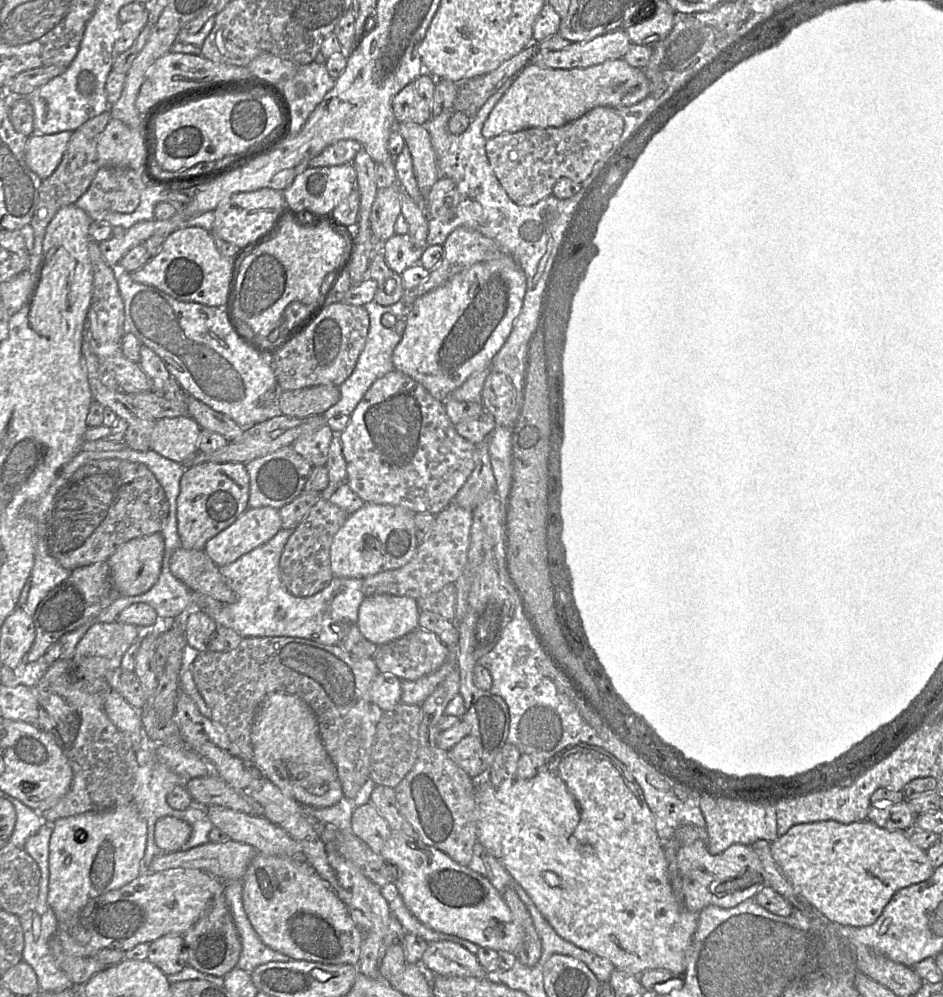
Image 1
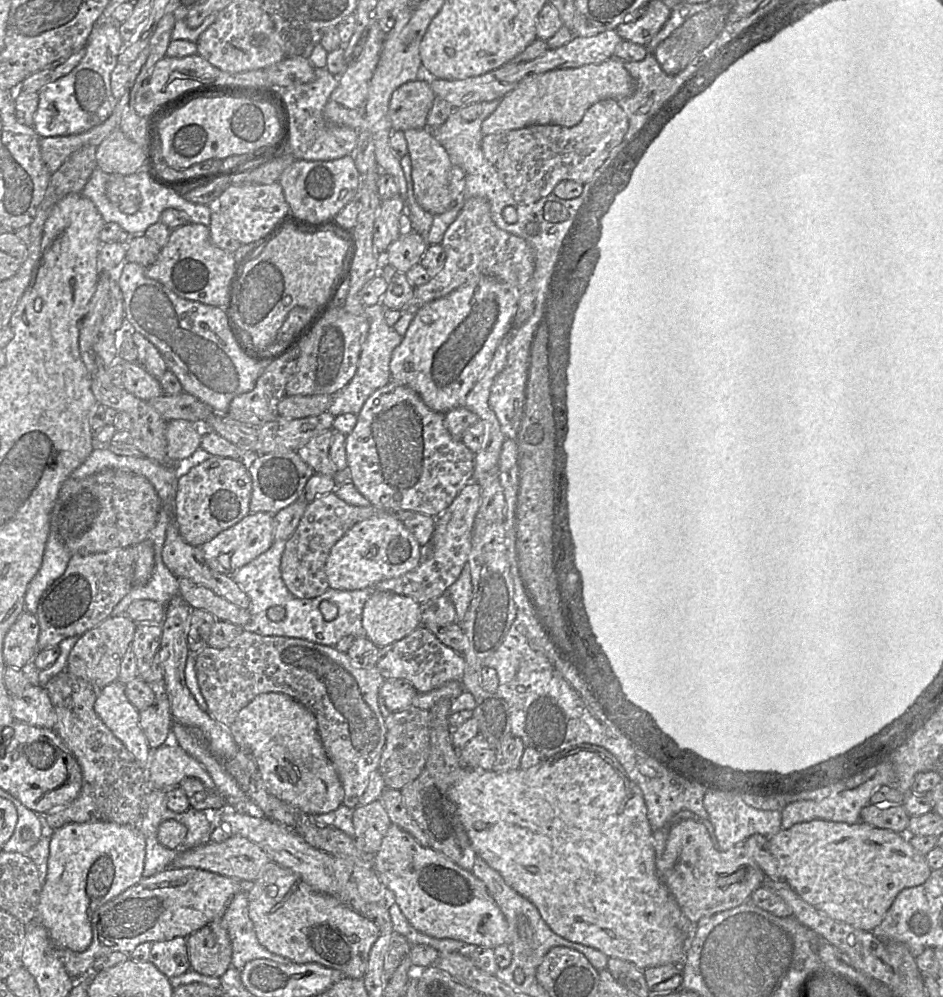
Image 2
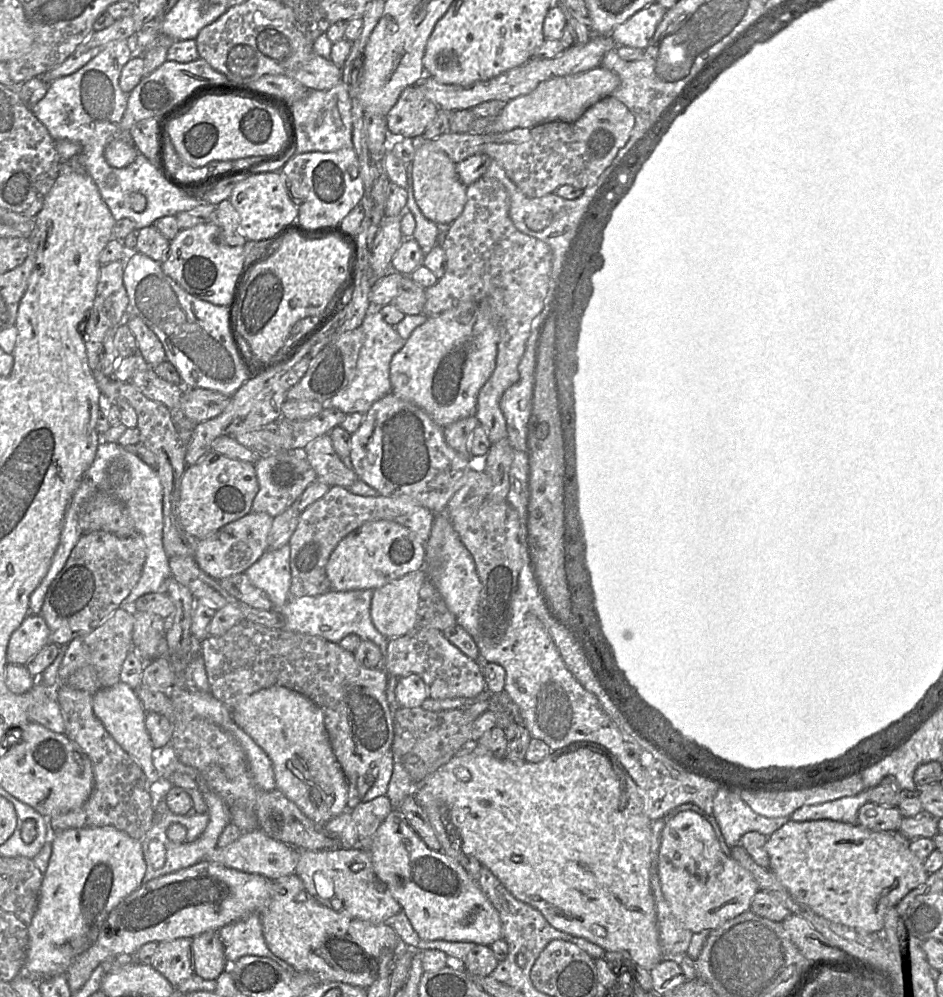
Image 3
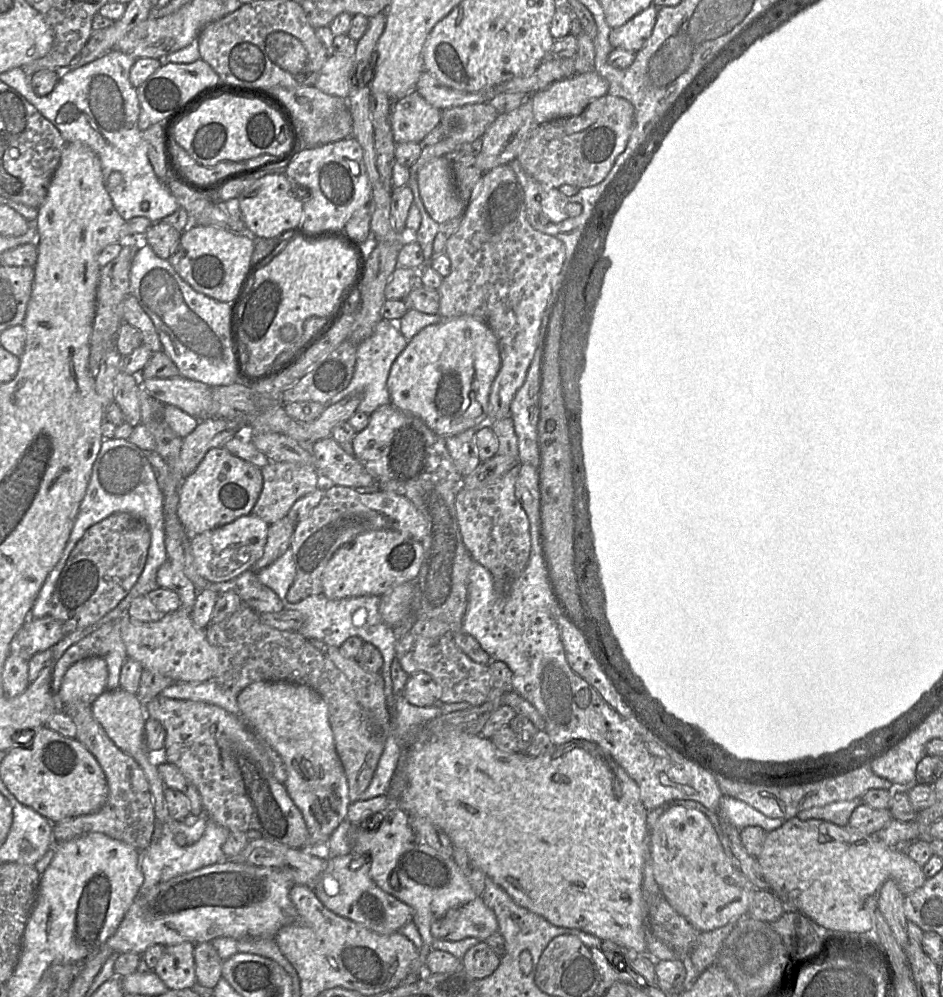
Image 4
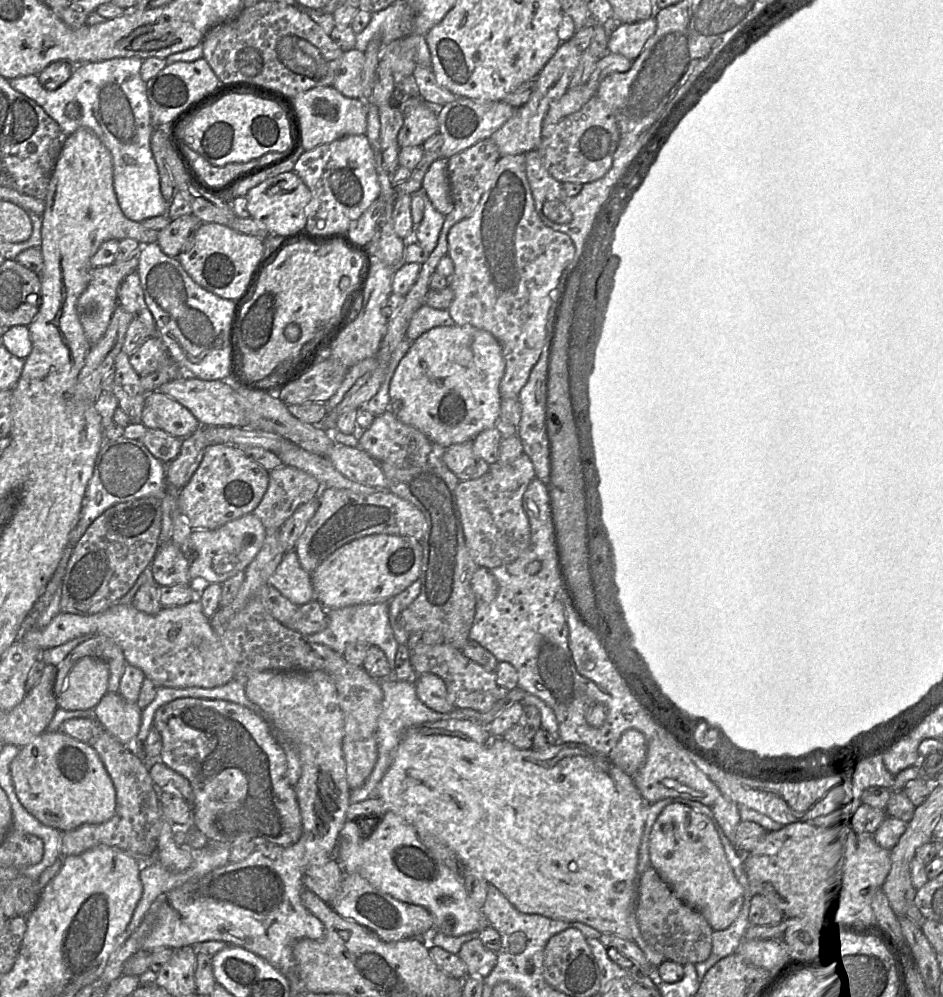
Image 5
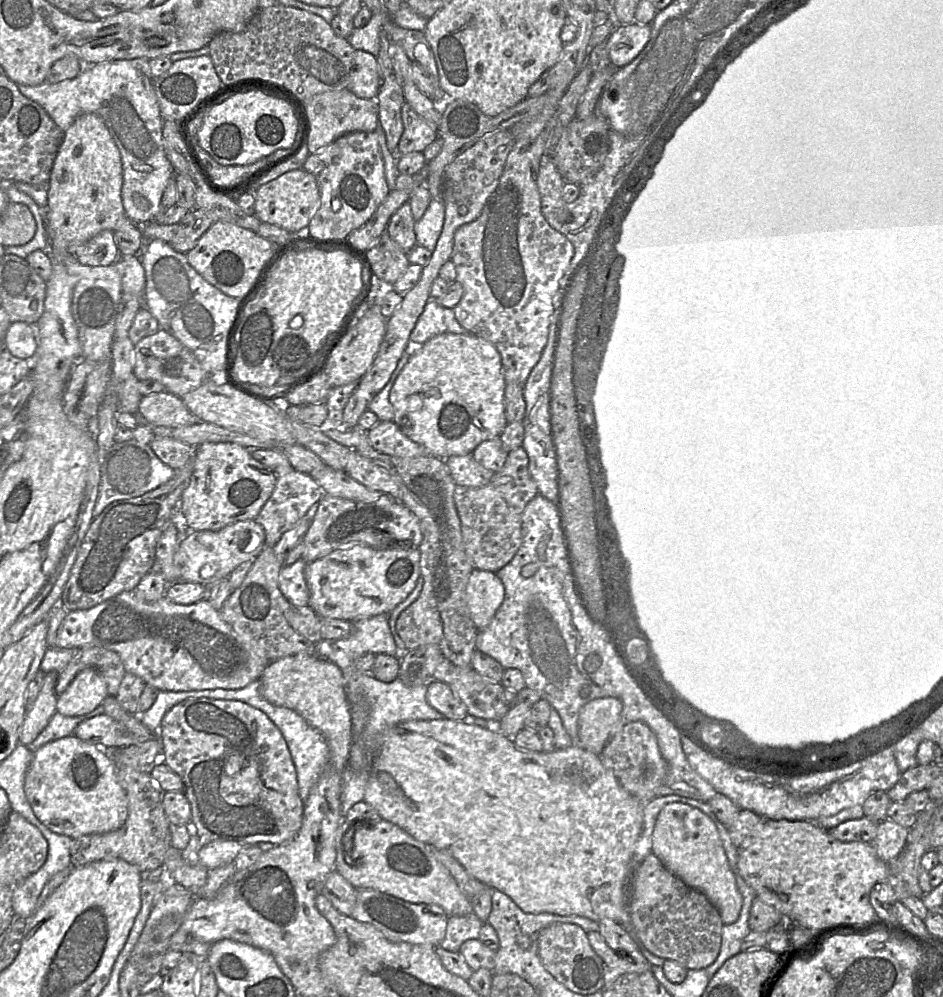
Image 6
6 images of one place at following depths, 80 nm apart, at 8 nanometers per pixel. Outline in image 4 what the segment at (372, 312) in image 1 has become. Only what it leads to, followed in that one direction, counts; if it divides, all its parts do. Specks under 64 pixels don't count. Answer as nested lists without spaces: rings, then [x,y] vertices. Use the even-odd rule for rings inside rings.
[[[382,319],[375,326],[372,335],[357,346],[355,370],[349,385],[332,397],[325,406],[334,405],[346,396],[357,395],[361,400],[357,411],[371,415],[380,406],[391,403],[387,387],[390,370],[394,361],[408,345],[407,339],[395,327],[395,323],[398,322]]]

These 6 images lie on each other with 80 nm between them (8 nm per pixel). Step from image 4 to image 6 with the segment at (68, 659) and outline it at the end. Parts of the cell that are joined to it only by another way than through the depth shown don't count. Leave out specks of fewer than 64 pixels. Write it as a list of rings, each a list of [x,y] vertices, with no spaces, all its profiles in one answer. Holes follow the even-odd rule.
[[[85,647],[77,650],[66,668],[58,674],[56,693],[62,693],[76,675],[92,668],[101,673],[107,684],[108,696],[115,696],[125,675],[125,669],[117,653],[101,647]]]

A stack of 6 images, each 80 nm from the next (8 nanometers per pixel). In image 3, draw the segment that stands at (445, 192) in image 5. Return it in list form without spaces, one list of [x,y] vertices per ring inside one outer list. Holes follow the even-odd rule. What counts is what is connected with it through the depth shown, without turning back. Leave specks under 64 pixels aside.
[[[423,136],[412,139],[415,145],[415,157],[412,161],[413,189],[415,200],[423,214],[437,224],[452,224],[462,213],[466,203],[466,186],[464,186],[455,170],[455,163],[443,151],[433,145],[432,140]]]

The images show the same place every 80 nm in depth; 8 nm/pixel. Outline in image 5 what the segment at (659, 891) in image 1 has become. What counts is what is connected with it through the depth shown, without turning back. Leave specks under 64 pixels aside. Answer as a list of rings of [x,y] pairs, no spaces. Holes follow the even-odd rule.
[[[446,717],[440,719],[436,722],[427,722],[419,726],[415,726],[409,729],[403,736],[400,744],[398,745],[392,762],[387,769],[386,773],[380,780],[376,788],[376,797],[380,798],[386,805],[388,811],[392,811],[395,814],[403,817],[410,825],[412,825],[418,835],[420,836],[433,836],[438,841],[444,843],[449,848],[451,848],[460,858],[465,867],[471,869],[483,879],[485,879],[489,884],[494,885],[499,891],[509,900],[509,902],[520,912],[525,914],[539,914],[555,920],[563,920],[569,922],[582,922],[585,923],[600,933],[615,934],[627,940],[633,940],[632,930],[631,930],[631,919],[636,911],[636,906],[638,902],[638,885],[639,885],[639,874],[637,871],[638,866],[638,855],[639,848],[641,844],[641,839],[643,835],[643,830],[646,821],[646,808],[648,804],[645,802],[641,796],[638,788],[634,784],[631,776],[627,775],[620,768],[615,766],[608,757],[601,755],[594,749],[578,743],[562,743],[557,742],[555,745],[544,749],[544,750],[521,750],[513,746],[511,743],[506,741],[501,736],[495,736],[490,733],[487,728],[478,722],[472,722],[468,719],[453,719],[452,717]]]

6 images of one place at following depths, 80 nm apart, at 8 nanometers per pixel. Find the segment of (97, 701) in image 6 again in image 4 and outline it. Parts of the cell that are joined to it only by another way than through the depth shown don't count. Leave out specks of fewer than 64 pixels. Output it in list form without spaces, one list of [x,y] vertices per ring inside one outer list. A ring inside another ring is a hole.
[[[90,657],[73,664],[56,692],[60,706],[73,702],[92,704],[106,690],[108,669],[100,657]]]

